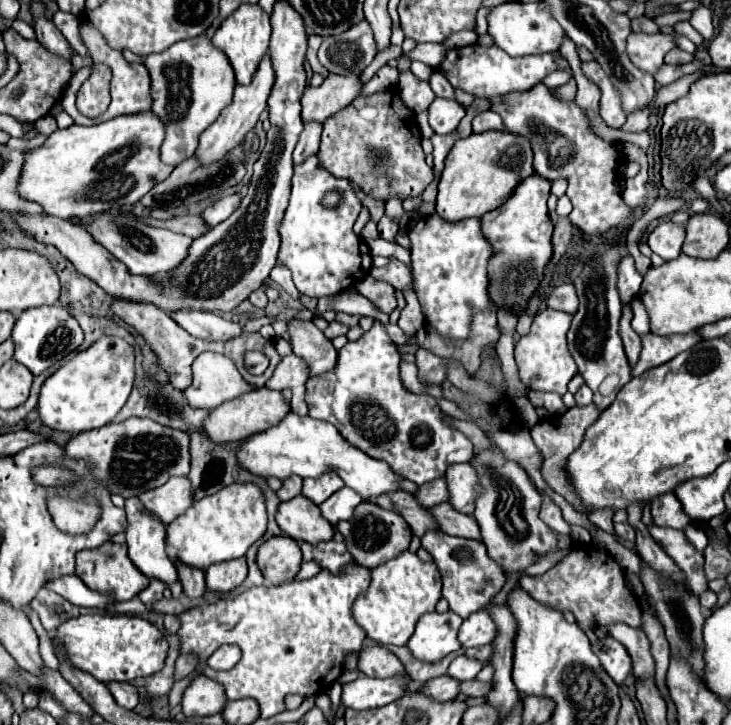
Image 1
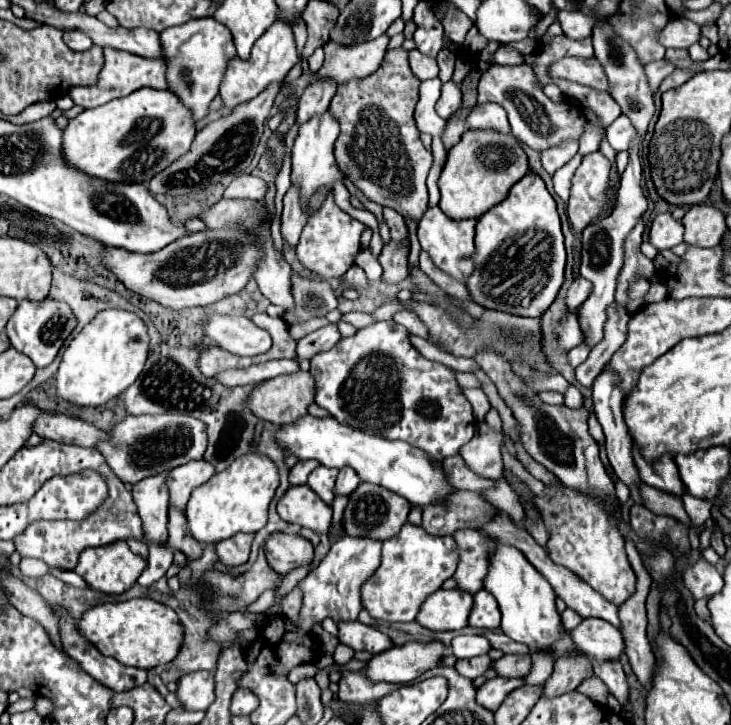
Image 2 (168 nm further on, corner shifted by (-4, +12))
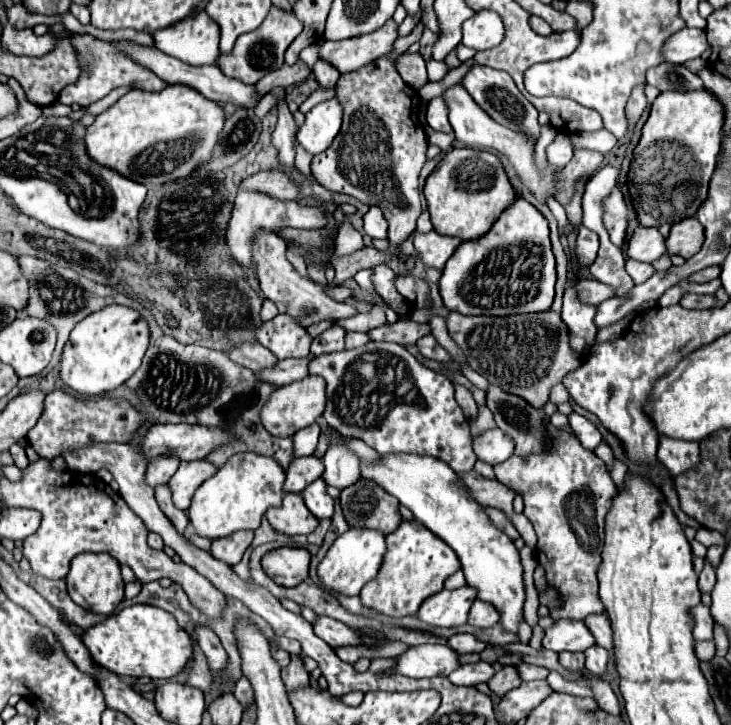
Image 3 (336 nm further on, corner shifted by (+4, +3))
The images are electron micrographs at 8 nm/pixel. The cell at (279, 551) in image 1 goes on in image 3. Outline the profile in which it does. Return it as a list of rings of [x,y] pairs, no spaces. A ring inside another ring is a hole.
[[[280,547],[262,557],[264,573],[282,587],[296,587],[308,577],[310,553],[300,547]]]

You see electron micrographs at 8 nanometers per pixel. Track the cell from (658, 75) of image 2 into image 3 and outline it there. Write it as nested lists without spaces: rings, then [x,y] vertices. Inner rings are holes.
[[[636,85],[632,89],[632,95],[630,95],[628,105],[626,105],[626,117],[630,121],[636,121],[644,113],[646,107],[648,107],[648,101],[646,101],[646,95],[644,95],[644,85]]]

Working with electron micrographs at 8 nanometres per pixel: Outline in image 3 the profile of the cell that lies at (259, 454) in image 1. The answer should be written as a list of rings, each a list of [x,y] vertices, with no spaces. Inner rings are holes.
[[[390,453],[370,463],[360,459],[360,477],[378,483],[386,493],[396,497],[400,505],[414,513],[426,529],[446,541],[462,563],[466,583],[478,591],[478,599],[492,603],[500,613],[500,625],[508,633],[518,633],[524,621],[524,579],[518,549],[512,539],[498,531],[482,513],[482,507],[470,499],[468,489],[458,475],[444,463],[426,455]]]

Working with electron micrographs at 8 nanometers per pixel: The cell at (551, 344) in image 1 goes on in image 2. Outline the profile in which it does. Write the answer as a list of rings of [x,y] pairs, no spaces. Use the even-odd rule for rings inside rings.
[[[568,314],[562,320],[562,324],[558,326],[558,334],[560,334],[560,350],[572,350],[574,346],[578,346],[582,342],[580,324],[574,314]]]

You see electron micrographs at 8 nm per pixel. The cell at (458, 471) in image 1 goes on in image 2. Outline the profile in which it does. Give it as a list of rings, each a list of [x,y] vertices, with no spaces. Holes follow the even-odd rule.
[[[480,422],[474,438],[466,446],[462,446],[460,456],[474,472],[480,472],[480,476],[500,480],[504,470],[502,464],[504,442],[506,442],[504,432],[496,432],[486,422]]]

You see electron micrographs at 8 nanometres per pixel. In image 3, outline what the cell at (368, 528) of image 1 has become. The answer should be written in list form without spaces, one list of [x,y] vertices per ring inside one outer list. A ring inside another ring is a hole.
[[[358,479],[354,485],[344,489],[340,495],[340,505],[350,527],[376,529],[388,535],[402,523],[398,501],[382,487],[366,479]]]

